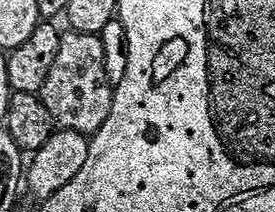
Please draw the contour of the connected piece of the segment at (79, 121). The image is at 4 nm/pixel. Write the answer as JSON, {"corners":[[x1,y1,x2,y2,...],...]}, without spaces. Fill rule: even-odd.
{"corners":[[73,30,63,35,57,61,49,70,49,77,41,92,45,109,49,109,52,120,60,128,78,131,83,127,96,133,112,112,115,102,113,75,111,79,107,72,107,51,103,48,103,41,98,35,86,35]]}

